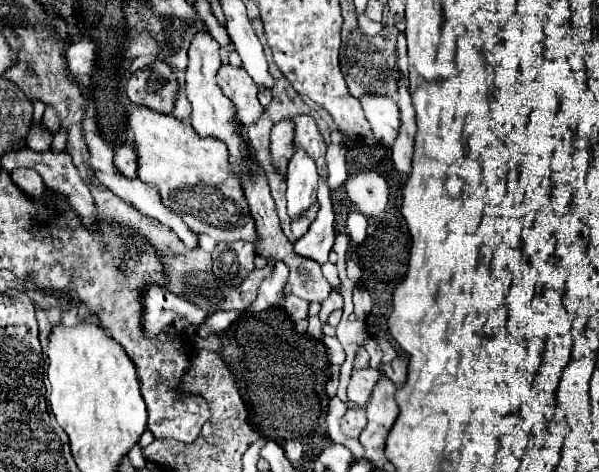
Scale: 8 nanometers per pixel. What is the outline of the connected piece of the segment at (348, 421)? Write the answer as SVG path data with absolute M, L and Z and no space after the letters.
M352 408L342 418L342 430L350 438L358 438L364 426L366 426L366 412L364 412L364 408Z

